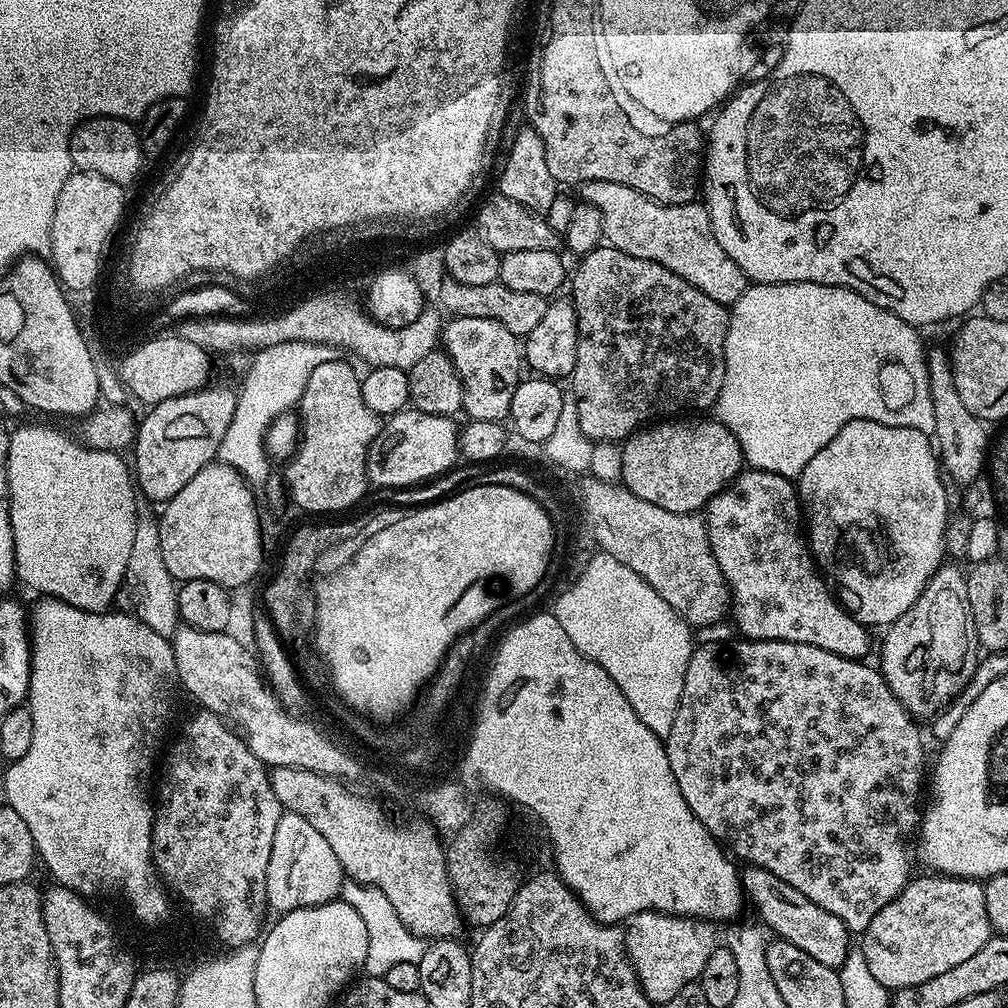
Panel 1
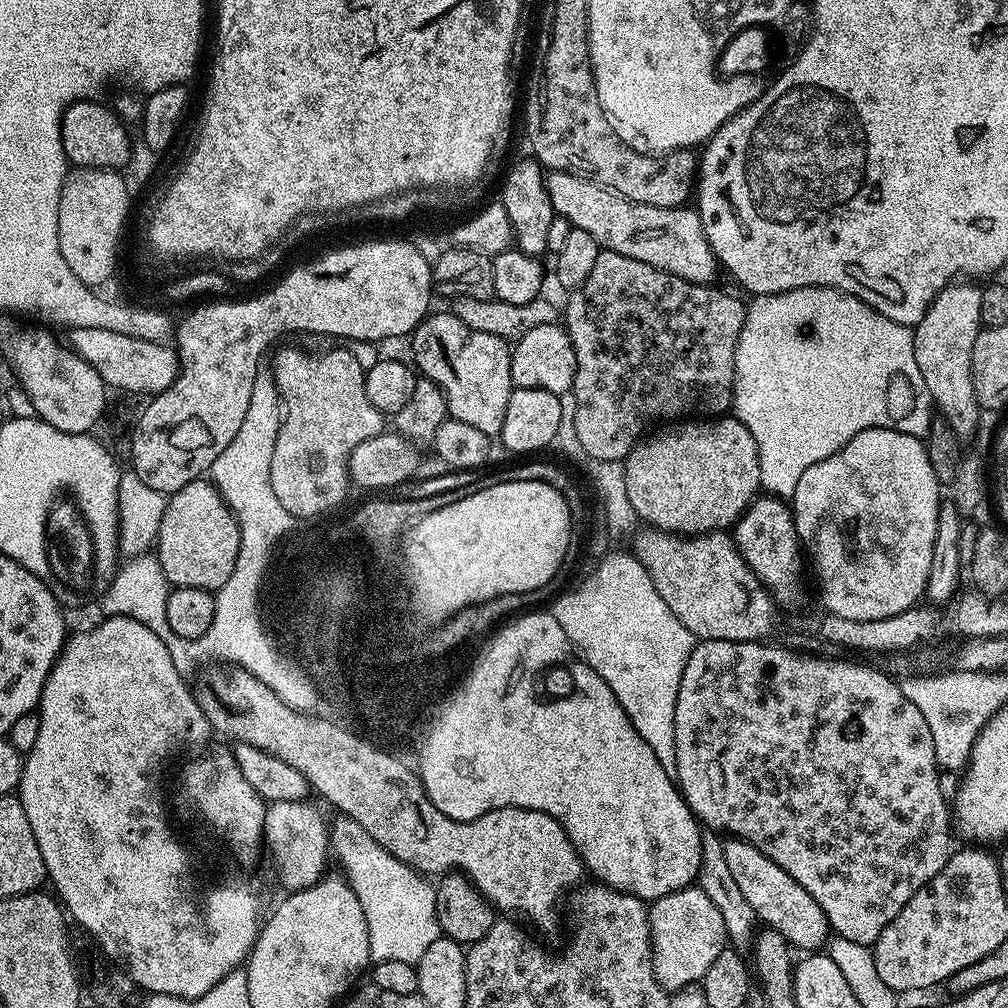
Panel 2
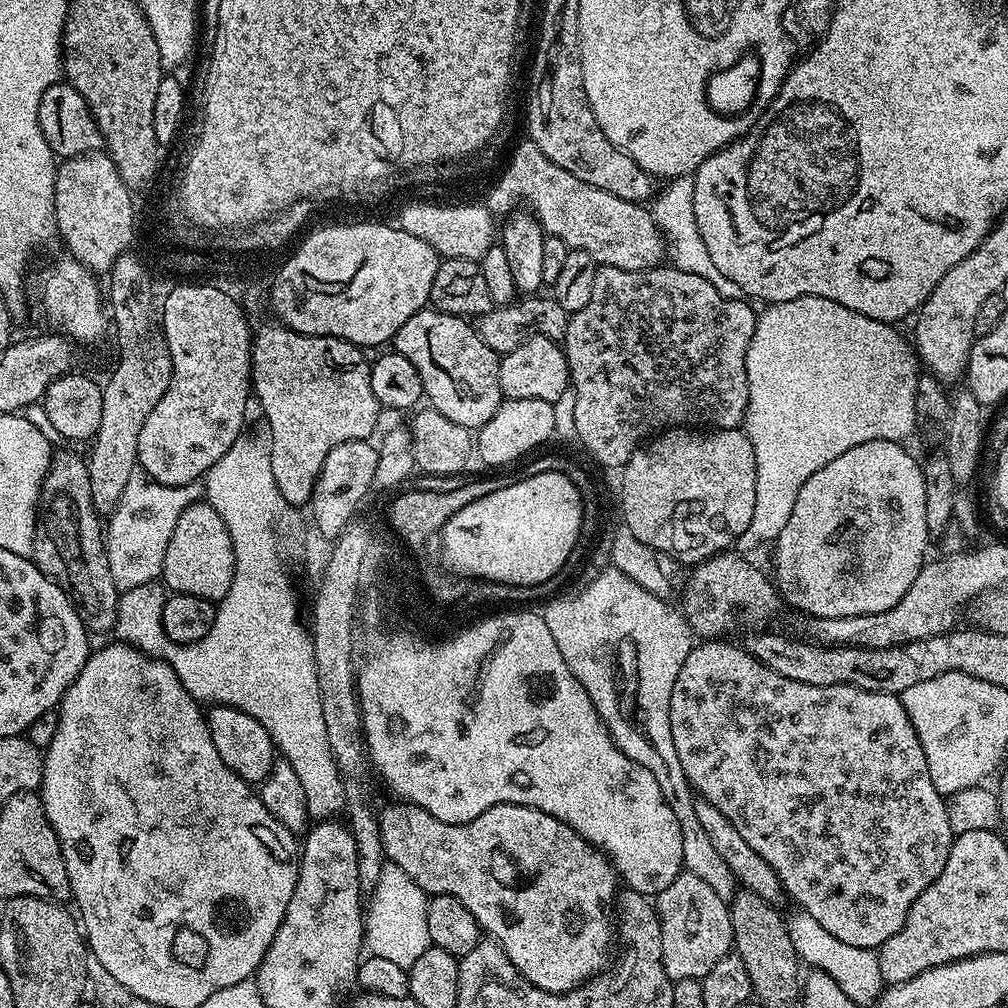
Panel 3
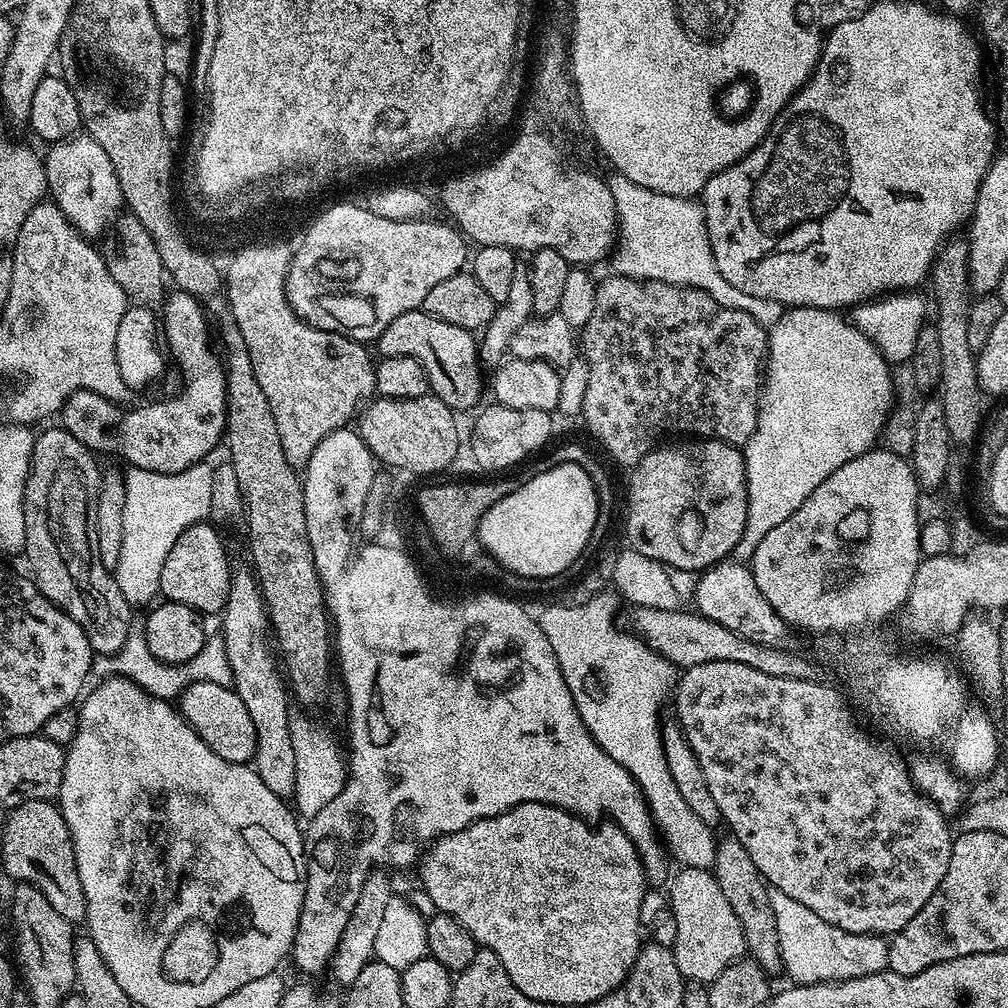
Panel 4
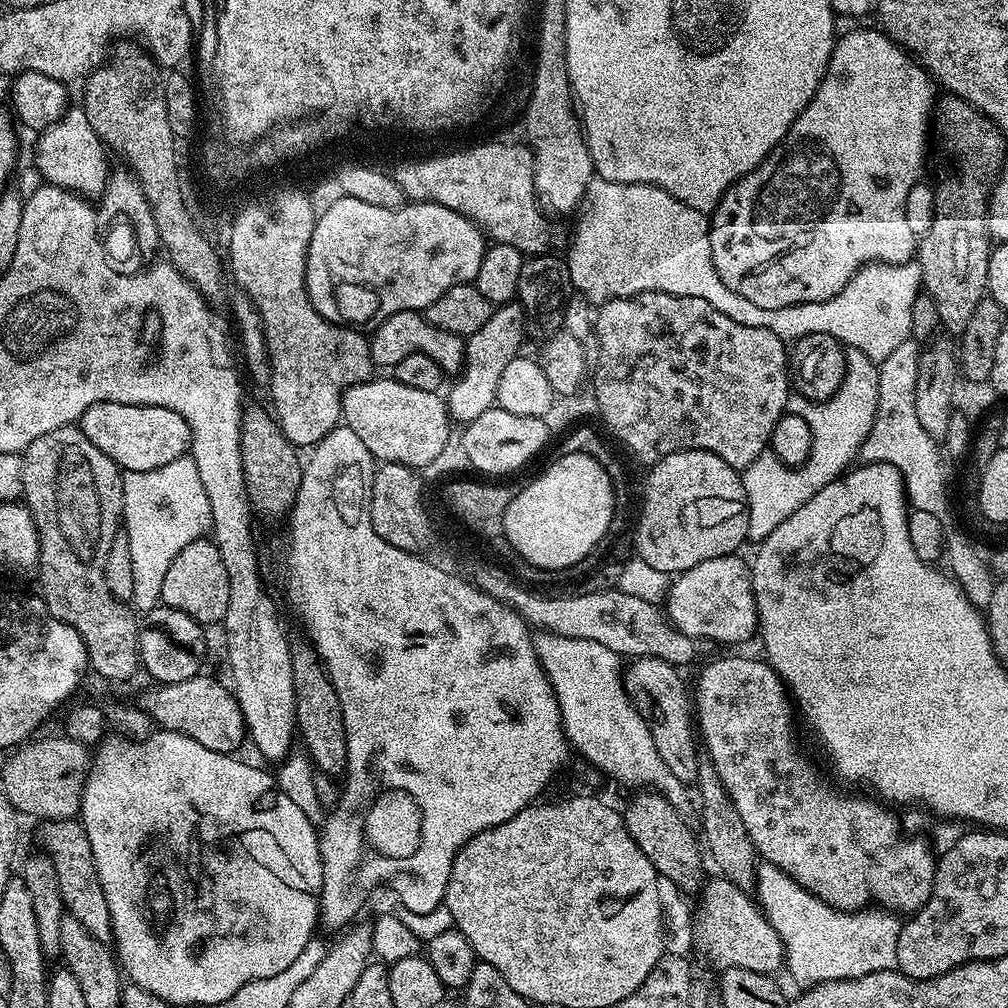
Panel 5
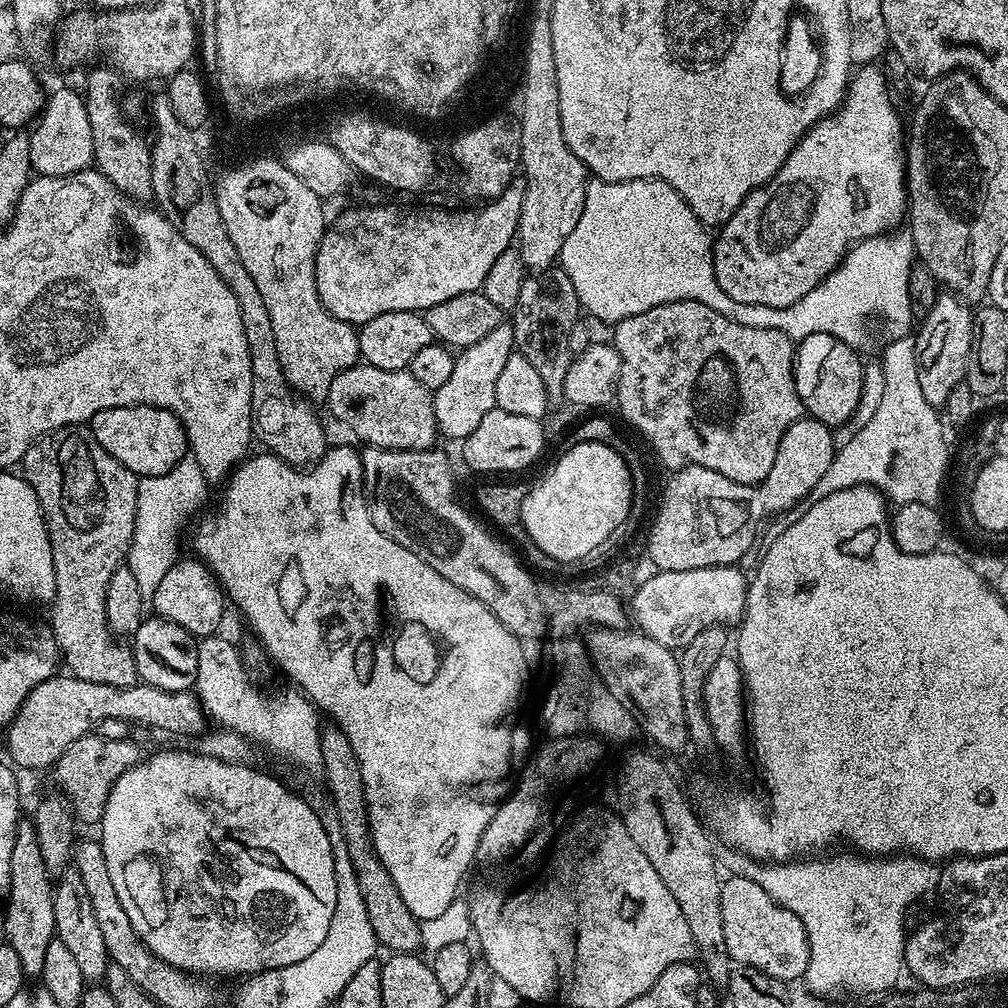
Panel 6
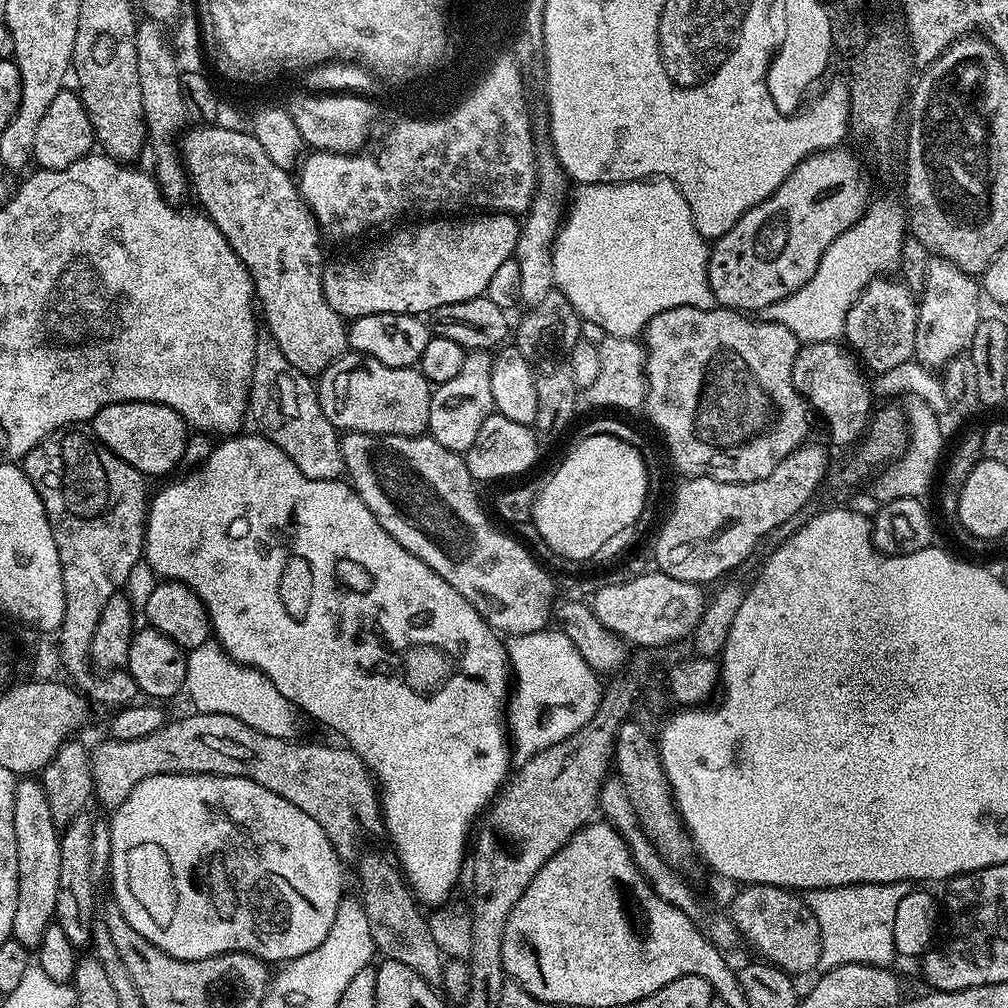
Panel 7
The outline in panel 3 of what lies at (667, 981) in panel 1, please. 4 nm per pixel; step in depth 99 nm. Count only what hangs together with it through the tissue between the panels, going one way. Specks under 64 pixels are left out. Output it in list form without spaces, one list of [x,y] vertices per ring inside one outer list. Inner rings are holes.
[[[681,871],[680,877],[660,895],[655,897],[656,913],[660,916],[662,926],[662,966],[666,966],[666,974],[675,982],[677,980],[703,980],[710,970],[714,970],[714,962],[729,955],[732,947],[732,914],[729,905],[702,878],[695,876],[693,872]]]

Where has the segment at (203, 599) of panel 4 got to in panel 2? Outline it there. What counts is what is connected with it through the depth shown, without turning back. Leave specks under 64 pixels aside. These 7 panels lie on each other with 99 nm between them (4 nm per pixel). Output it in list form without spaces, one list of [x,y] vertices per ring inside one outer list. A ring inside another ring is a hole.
[[[201,478],[167,497],[154,543],[154,555],[160,560],[172,586],[209,590],[221,588],[230,578],[230,570],[234,570],[239,549],[238,522],[215,484]]]

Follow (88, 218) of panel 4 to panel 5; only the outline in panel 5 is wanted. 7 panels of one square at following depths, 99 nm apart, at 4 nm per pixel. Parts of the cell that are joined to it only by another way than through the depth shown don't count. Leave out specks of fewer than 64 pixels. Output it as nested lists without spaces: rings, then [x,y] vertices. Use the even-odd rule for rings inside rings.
[[[69,107],[64,116],[58,118],[58,122],[45,128],[35,139],[36,161],[34,161],[34,167],[40,173],[41,181],[55,184],[57,188],[76,192],[85,198],[103,197],[110,171],[109,153],[106,151],[104,141],[98,138],[94,126],[90,126],[83,107]]]

